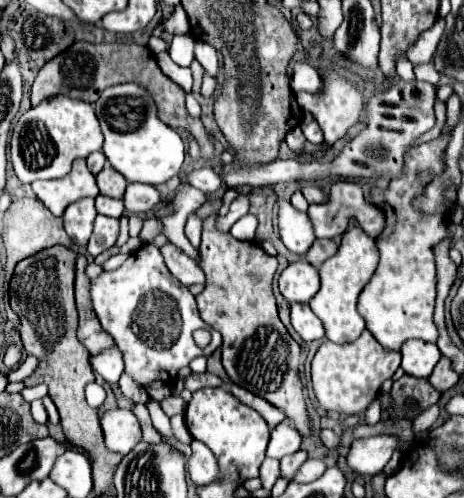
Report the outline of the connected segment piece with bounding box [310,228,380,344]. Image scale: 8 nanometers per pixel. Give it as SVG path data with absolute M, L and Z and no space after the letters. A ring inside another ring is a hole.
M350 228L342 236L342 244L340 244L338 252L322 264L322 268L320 268L322 286L320 286L318 294L310 300L310 308L322 320L328 340L332 340L336 344L346 344L346 342L356 340L364 332L366 322L358 314L356 302L358 302L358 294L362 292L362 288L368 284L368 280L374 274L374 270L378 266L378 258L380 258L380 254L376 250L376 242L368 234L364 234L364 230Z

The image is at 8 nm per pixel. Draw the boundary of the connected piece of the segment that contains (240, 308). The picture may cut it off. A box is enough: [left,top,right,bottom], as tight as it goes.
[196,214,312,436]

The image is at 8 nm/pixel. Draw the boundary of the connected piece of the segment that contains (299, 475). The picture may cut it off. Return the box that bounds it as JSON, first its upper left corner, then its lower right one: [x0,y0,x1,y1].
[294,460,326,482]

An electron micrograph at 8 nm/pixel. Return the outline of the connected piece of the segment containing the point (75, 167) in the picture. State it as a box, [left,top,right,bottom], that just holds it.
[32,160,98,216]

